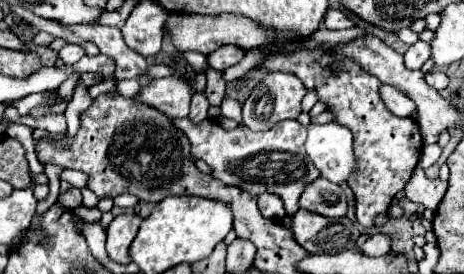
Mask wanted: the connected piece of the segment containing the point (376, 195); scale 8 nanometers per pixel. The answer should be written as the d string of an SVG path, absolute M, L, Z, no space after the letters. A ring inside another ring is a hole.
M315 47L311 51L303 49L295 53L271 53L257 67L269 73L283 71L299 77L309 91L317 91L319 101L325 103L335 115L335 123L353 133L357 167L355 173L347 177L347 185L355 195L357 221L363 227L373 227L375 217L379 213L387 213L391 199L405 187L419 163L423 139L417 121L411 117L401 119L389 113L379 95L379 87L383 83L375 75L367 73L355 59L327 51L325 47Z

